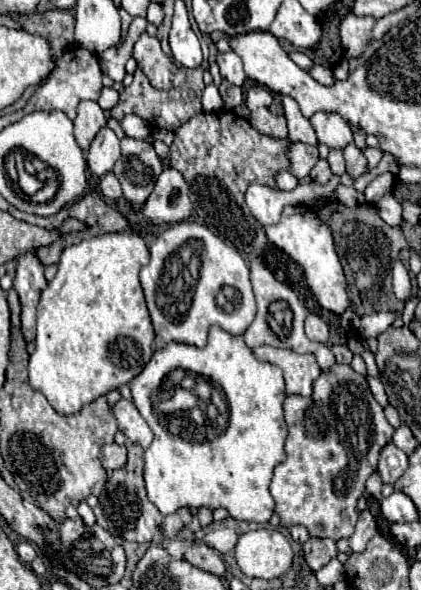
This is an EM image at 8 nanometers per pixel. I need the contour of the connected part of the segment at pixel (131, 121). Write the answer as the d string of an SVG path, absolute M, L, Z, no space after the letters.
M126 115L126 117L120 121L120 125L122 125L124 133L126 133L128 137L134 137L134 139L148 139L150 133L152 133L150 125L148 125L144 119L140 119L138 115Z

